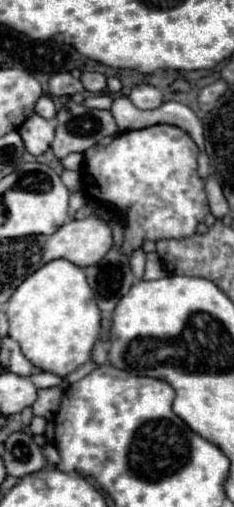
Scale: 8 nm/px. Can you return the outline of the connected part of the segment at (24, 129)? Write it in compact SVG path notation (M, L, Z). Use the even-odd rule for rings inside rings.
M31 115L17 131L31 155L43 155L53 143L55 123L49 119L41 119L41 115Z

